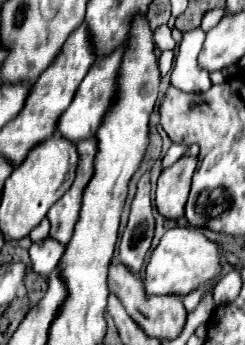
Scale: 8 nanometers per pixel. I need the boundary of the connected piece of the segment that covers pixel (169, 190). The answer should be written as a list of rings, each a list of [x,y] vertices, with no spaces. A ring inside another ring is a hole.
[[[184,156],[160,174],[156,188],[156,208],[164,220],[172,222],[184,214],[184,204],[190,192],[194,168],[196,158]]]

